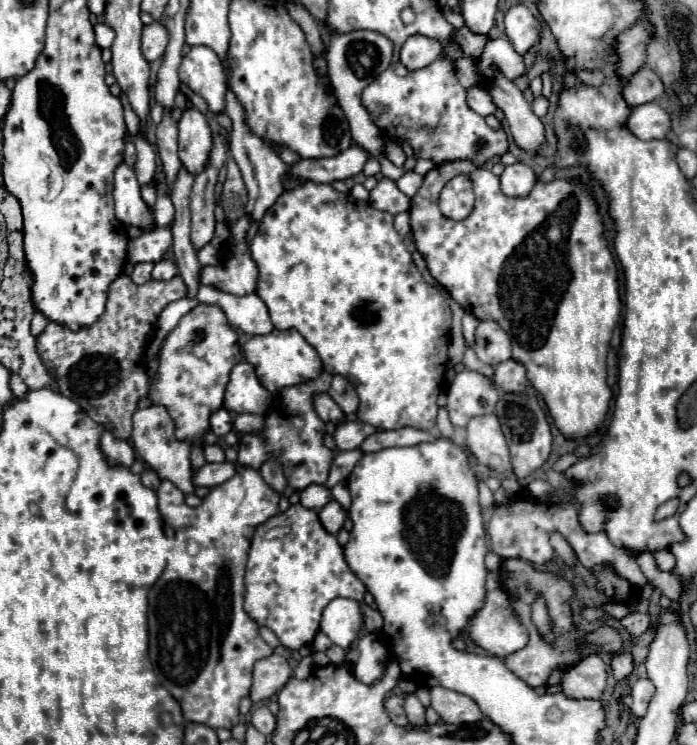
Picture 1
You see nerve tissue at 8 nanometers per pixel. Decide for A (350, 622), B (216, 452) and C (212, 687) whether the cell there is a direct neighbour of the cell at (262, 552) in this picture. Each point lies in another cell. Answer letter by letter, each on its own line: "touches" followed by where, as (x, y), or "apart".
A: touches (331, 601)
B: apart
C: touches (243, 598)

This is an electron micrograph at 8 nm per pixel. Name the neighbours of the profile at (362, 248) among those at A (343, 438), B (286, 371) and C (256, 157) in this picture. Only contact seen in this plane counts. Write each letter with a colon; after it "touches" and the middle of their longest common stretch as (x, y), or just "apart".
A: touches (368, 424)
B: touches (305, 341)
C: touches (271, 204)

